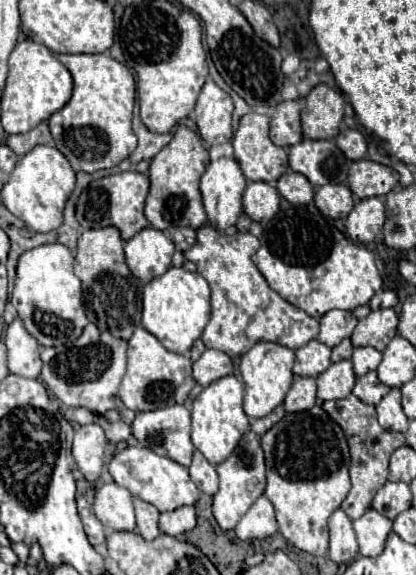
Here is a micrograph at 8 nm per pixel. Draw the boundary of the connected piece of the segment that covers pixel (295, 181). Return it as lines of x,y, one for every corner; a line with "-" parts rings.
297,172
283,174
277,182
277,190
291,204
309,204
315,194
315,188
311,186
311,182

